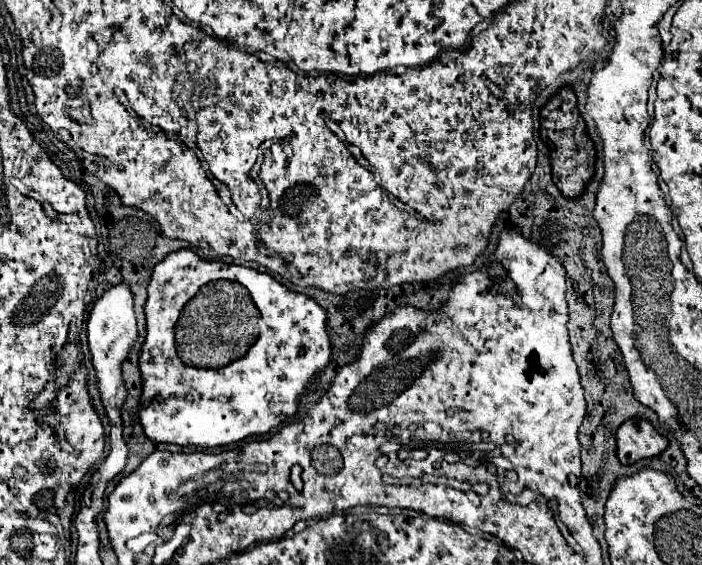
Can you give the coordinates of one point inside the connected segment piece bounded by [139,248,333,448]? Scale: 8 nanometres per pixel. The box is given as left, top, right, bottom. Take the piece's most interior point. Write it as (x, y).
(182, 404)

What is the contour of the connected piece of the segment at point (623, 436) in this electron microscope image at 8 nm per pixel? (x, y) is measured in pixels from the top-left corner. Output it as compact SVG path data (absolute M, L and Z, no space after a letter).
M627 420L617 430L617 456L623 464L657 456L667 444L669 440L659 434L649 420L639 420L639 426L635 426L635 420Z

